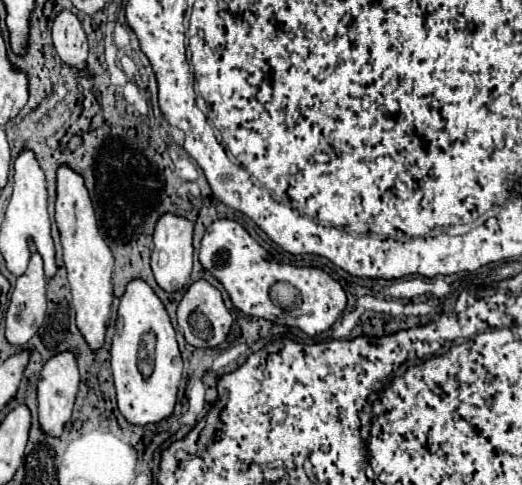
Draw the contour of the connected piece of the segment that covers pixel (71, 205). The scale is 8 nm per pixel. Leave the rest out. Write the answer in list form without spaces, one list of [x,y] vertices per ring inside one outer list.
[[[70,167],[58,169],[56,223],[58,223],[60,241],[64,247],[64,265],[68,271],[68,281],[70,281],[72,299],[74,299],[76,327],[80,329],[90,349],[98,351],[104,345],[106,325],[110,319],[110,309],[112,309],[112,299],[114,299],[114,291],[112,291],[114,257],[112,257],[110,247],[106,247],[106,241],[102,239],[98,231],[98,225],[94,219],[94,207],[84,187],[84,179],[82,175],[70,171]]]

